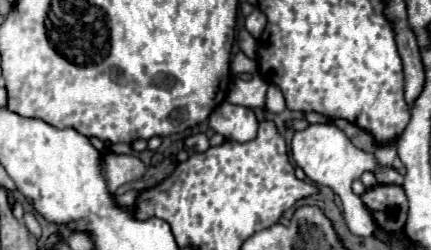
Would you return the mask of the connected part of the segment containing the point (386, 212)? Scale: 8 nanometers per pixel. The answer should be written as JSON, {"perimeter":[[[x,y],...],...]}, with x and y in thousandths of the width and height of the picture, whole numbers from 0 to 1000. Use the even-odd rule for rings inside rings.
{"perimeter":[[[877,736],[840,776],[872,896],[900,928],[928,928],[947,864],[947,800],[928,744]]]}

